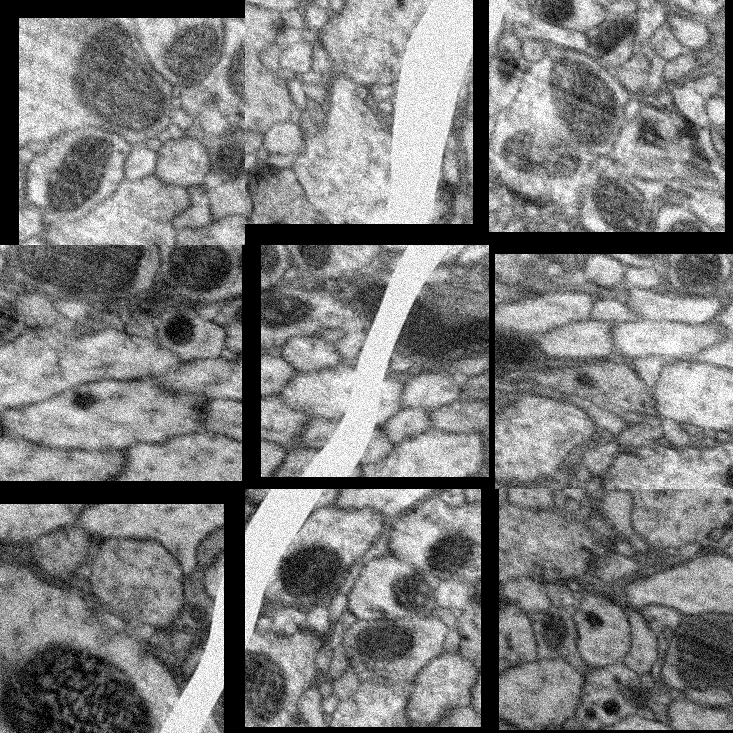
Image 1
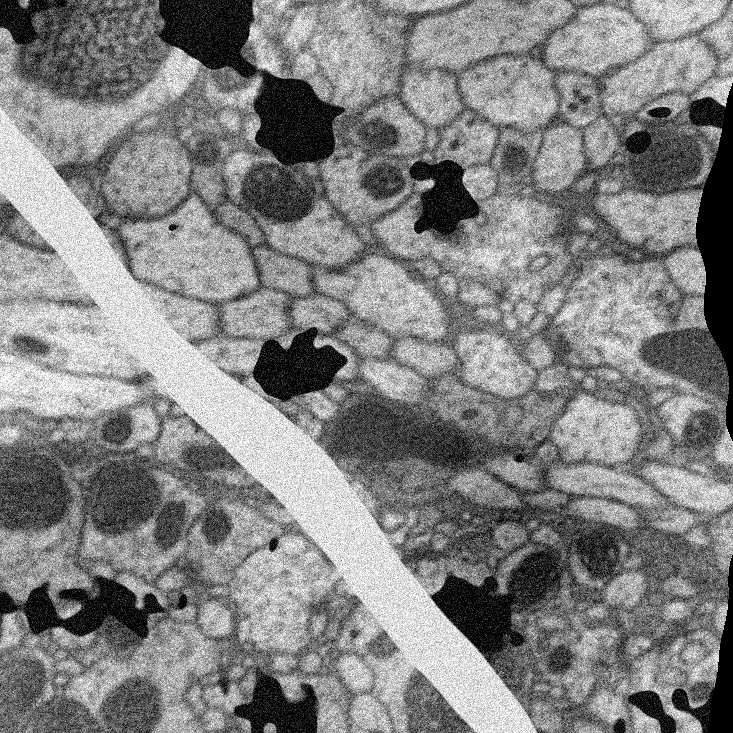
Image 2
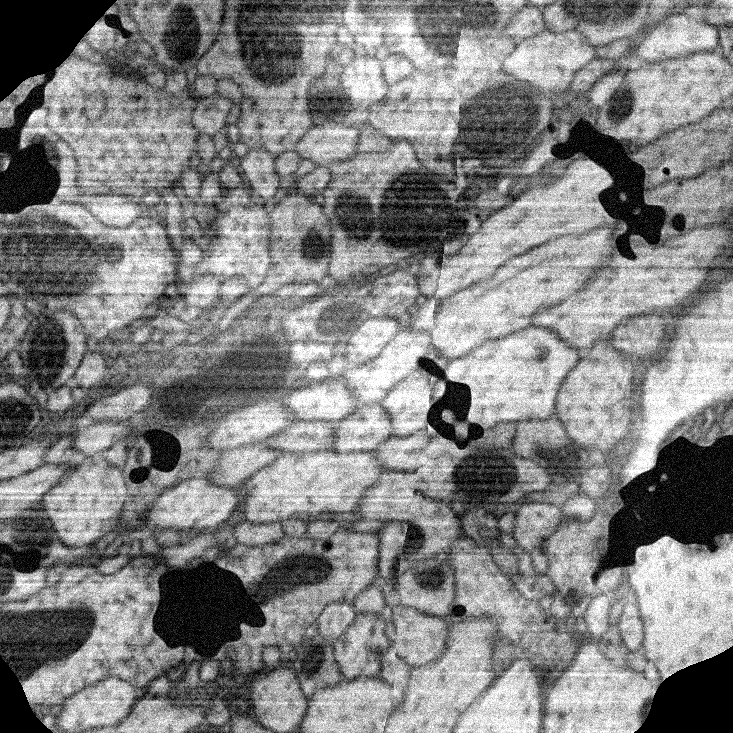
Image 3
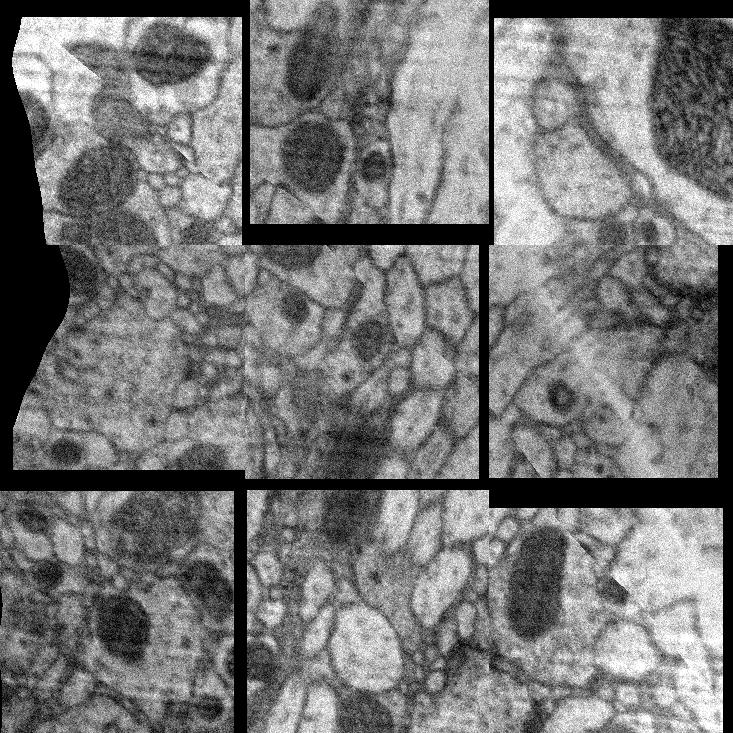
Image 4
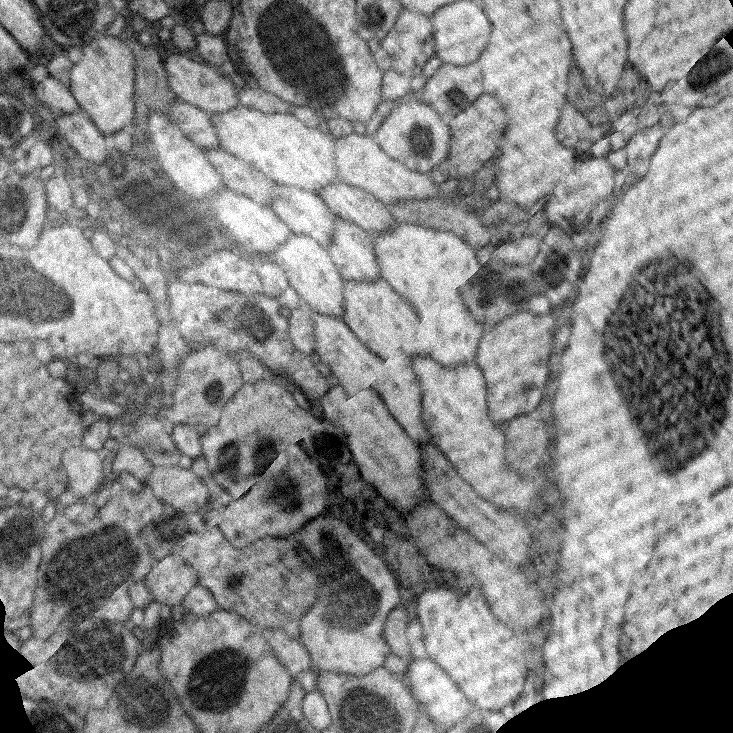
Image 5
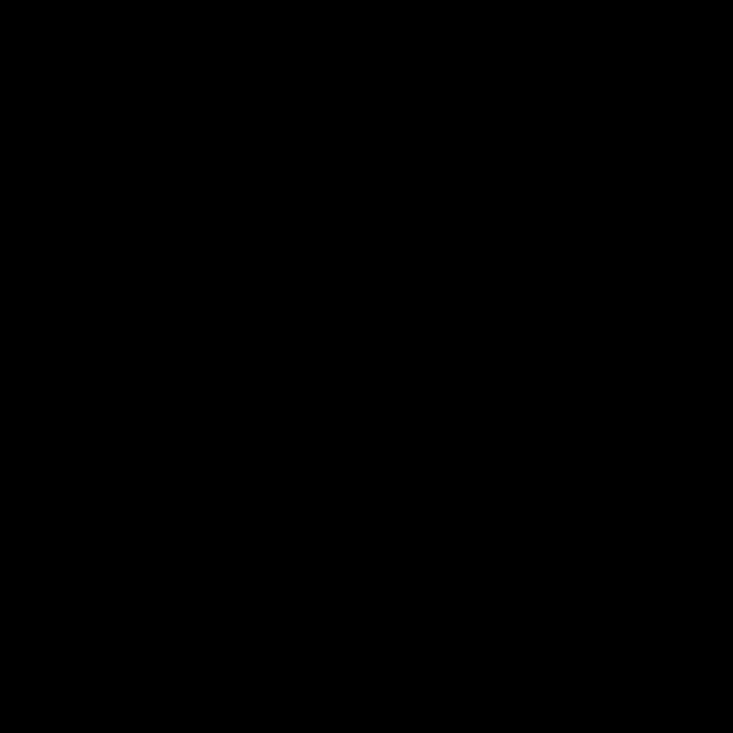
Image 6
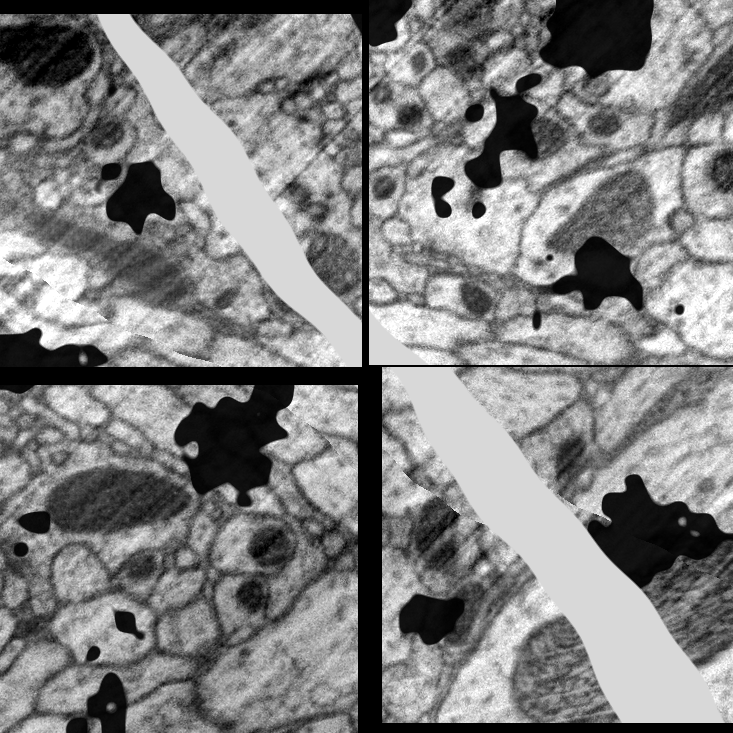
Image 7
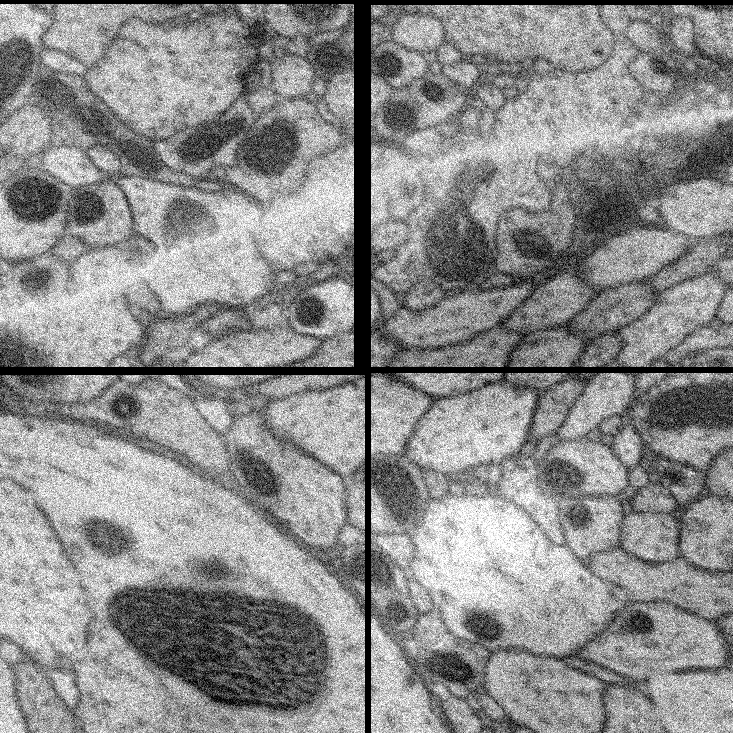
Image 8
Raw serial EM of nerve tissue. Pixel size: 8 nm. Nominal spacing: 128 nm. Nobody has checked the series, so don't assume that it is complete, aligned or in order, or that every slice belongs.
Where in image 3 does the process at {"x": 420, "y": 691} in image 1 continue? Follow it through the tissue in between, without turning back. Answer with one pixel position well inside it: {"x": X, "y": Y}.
{"x": 419, "y": 638}

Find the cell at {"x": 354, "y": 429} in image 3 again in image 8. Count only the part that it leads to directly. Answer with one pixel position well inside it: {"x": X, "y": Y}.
{"x": 608, "y": 312}

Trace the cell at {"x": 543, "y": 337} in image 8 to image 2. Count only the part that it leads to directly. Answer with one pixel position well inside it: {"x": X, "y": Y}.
{"x": 260, "y": 315}

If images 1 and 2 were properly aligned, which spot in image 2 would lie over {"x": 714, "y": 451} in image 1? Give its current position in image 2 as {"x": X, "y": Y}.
{"x": 624, "y": 372}

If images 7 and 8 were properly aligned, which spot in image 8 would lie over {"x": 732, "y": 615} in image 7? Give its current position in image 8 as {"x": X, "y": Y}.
{"x": 176, "y": 654}

